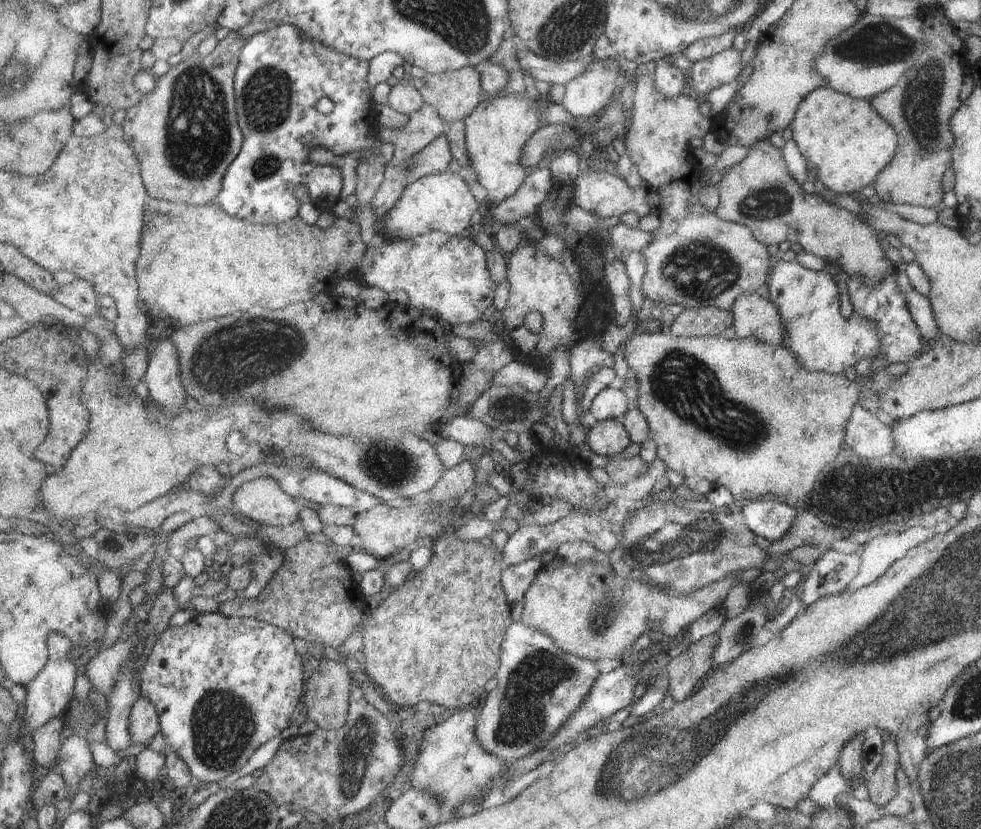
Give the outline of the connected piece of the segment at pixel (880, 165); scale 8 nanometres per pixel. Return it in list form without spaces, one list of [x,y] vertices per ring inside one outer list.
[[[820,87],[809,92],[794,113],[789,128],[797,151],[810,168],[817,168],[817,180],[835,195],[851,195],[870,185],[887,168],[897,147],[896,133],[872,109],[867,100]]]

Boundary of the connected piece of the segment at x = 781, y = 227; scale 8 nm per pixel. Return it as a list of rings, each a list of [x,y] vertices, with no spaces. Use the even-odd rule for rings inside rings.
[[[759,140],[748,147],[748,154],[739,164],[723,172],[722,180],[715,186],[718,191],[719,204],[714,211],[720,220],[744,225],[751,230],[757,242],[767,247],[770,244],[779,245],[787,241],[797,243],[805,253],[820,257],[824,262],[840,267],[847,276],[861,276],[863,286],[879,284],[879,280],[887,274],[895,273],[893,265],[883,256],[876,234],[863,220],[850,214],[847,210],[825,202],[819,195],[805,194],[797,182],[789,176],[787,166],[783,161],[781,149],[775,148],[769,140]]]

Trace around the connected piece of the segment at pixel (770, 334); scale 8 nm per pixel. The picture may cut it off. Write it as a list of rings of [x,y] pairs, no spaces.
[[[757,293],[745,294],[732,304],[730,312],[733,314],[732,326],[735,329],[736,338],[751,338],[753,336],[753,338],[757,338],[761,342],[767,342],[771,346],[782,345],[785,328],[781,325],[777,308],[767,298],[761,298]]]

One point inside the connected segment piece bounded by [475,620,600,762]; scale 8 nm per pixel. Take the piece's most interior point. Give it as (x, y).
(540, 687)

